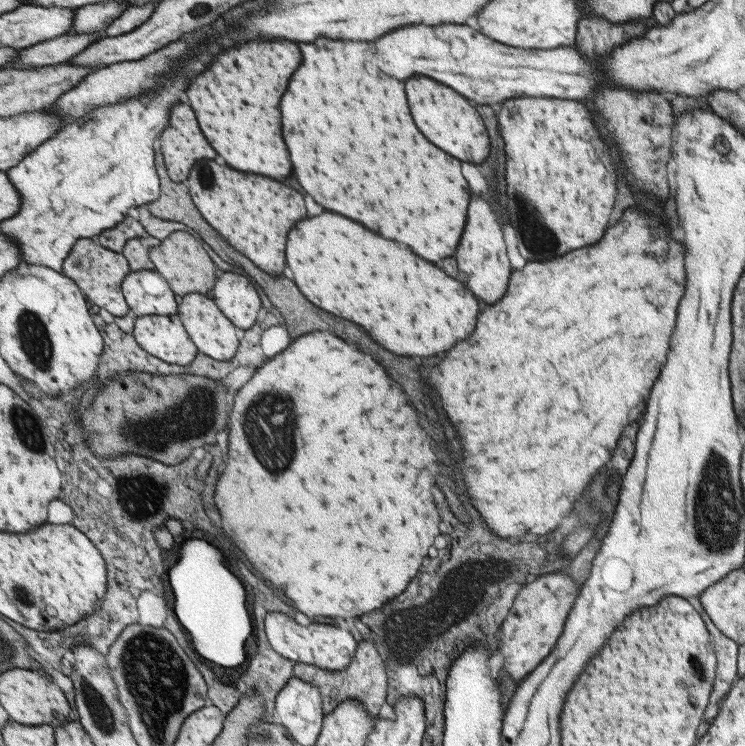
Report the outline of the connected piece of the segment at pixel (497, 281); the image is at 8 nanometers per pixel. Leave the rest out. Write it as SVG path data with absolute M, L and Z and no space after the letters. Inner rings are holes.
M473 194L473 204L469 204L469 220L465 220L465 240L461 240L461 248L457 248L455 259L457 260L457 270L459 270L455 280L465 284L471 290L471 294L477 296L477 299L483 300L487 304L493 304L505 294L505 288L509 283L507 280L510 280L507 248L503 242L503 234L501 234L501 226L497 222L497 216L495 216L491 204L487 200L483 200L481 196Z

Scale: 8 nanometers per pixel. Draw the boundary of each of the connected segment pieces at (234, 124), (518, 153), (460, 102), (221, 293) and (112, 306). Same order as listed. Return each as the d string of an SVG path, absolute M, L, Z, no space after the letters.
M289 40L241 42L237 48L223 49L203 72L189 80L184 90L189 104L197 108L201 132L209 136L209 144L217 148L225 164L271 178L289 176L291 164L279 128L279 98L299 60L299 48Z
M536 96L509 98L495 109L505 154L505 208L509 226L515 231L519 254L529 262L546 262L569 250L597 242L603 236L615 202L619 174L615 156L609 158L613 146L601 140L591 112L579 101Z
M417 76L405 80L405 88L409 88L409 104L413 104L413 116L417 116L417 128L437 144L443 152L449 152L449 156L457 156L457 160L465 162L483 162L489 154L489 138L485 132L485 126L481 122L481 116L469 106L461 93L453 92L451 88L437 84L431 78Z
M225 271L209 291L209 296L213 296L214 303L236 325L240 333L253 326L257 312L261 308L259 295L251 286L249 279L244 275Z
M85 238L78 240L74 250L70 252L64 263L63 273L81 287L93 308L101 307L114 316L125 316L132 308L124 295L123 284L132 271L131 264L123 253L105 248L96 238Z

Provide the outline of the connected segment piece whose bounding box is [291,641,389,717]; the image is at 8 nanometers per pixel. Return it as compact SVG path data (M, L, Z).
M361 641L356 649L356 656L353 656L352 662L348 667L341 671L327 671L312 666L309 663L295 663L292 677L300 678L302 681L314 684L319 689L321 695L321 711L323 715L329 714L339 703L344 700L355 699L359 701L365 710L374 717L381 704L387 701L387 692L389 691L389 680L386 672L385 662L380 654L377 654L377 648L371 642Z

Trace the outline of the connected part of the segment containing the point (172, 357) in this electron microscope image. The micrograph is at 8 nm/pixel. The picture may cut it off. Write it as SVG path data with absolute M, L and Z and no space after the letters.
M176 314L139 316L133 335L145 352L169 364L185 366L199 353Z

